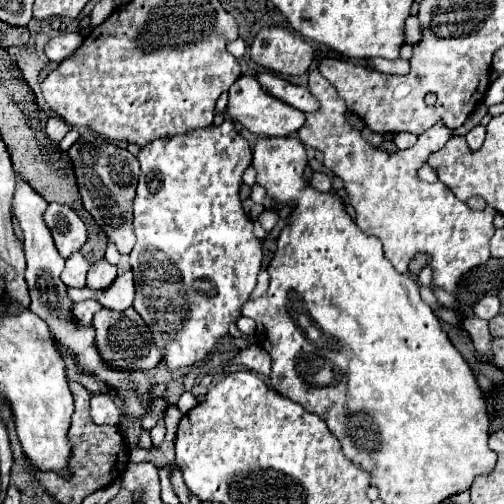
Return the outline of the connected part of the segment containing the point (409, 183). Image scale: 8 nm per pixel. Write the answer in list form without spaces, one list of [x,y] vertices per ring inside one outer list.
[[[318,70],[310,72],[308,88],[320,100],[320,108],[306,114],[306,126],[298,130],[300,142],[320,150],[324,154],[324,164],[344,180],[348,202],[356,212],[356,226],[364,234],[372,234],[382,240],[384,254],[398,272],[408,272],[408,262],[416,254],[430,254],[434,284],[456,294],[460,278],[470,268],[480,266],[490,258],[488,242],[494,234],[492,220],[498,212],[490,206],[484,210],[470,210],[466,202],[460,202],[452,190],[446,188],[446,184],[428,184],[418,178],[418,168],[426,164],[432,152],[444,148],[452,130],[442,124],[434,124],[434,128],[420,134],[418,142],[408,150],[388,152],[376,148],[344,120],[346,104],[330,86],[332,84]]]

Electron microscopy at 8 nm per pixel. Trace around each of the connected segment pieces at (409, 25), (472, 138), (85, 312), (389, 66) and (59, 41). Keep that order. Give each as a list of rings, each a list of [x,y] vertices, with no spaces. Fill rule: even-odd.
[[[409,16],[405,22],[405,44],[413,45],[418,44],[422,40],[422,28],[416,16]]]
[[[474,126],[474,128],[466,134],[466,142],[468,142],[468,146],[470,146],[472,152],[476,152],[476,150],[482,148],[484,136],[486,136],[486,128],[484,128],[484,126]]]
[[[84,300],[84,302],[78,302],[72,306],[72,314],[80,326],[90,326],[94,312],[98,312],[100,308],[102,306],[96,300]]]
[[[374,58],[374,60],[370,60],[370,66],[376,68],[378,72],[384,72],[384,74],[408,74],[410,72],[408,60],[402,60],[402,58],[396,58],[396,60]]]
[[[60,34],[60,36],[48,40],[48,44],[44,46],[44,54],[52,62],[62,62],[68,56],[72,56],[80,44],[82,44],[80,34]]]

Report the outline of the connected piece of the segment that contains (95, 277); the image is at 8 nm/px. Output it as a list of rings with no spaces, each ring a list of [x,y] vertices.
[[[98,260],[88,270],[86,286],[94,288],[94,290],[104,290],[104,288],[108,288],[116,280],[116,276],[118,276],[116,274],[116,266],[108,264],[106,260]]]

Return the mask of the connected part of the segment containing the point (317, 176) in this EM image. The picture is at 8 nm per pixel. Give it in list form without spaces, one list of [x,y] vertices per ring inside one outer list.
[[[314,172],[312,180],[310,180],[310,186],[320,190],[320,192],[330,192],[332,190],[332,180],[324,172]]]

